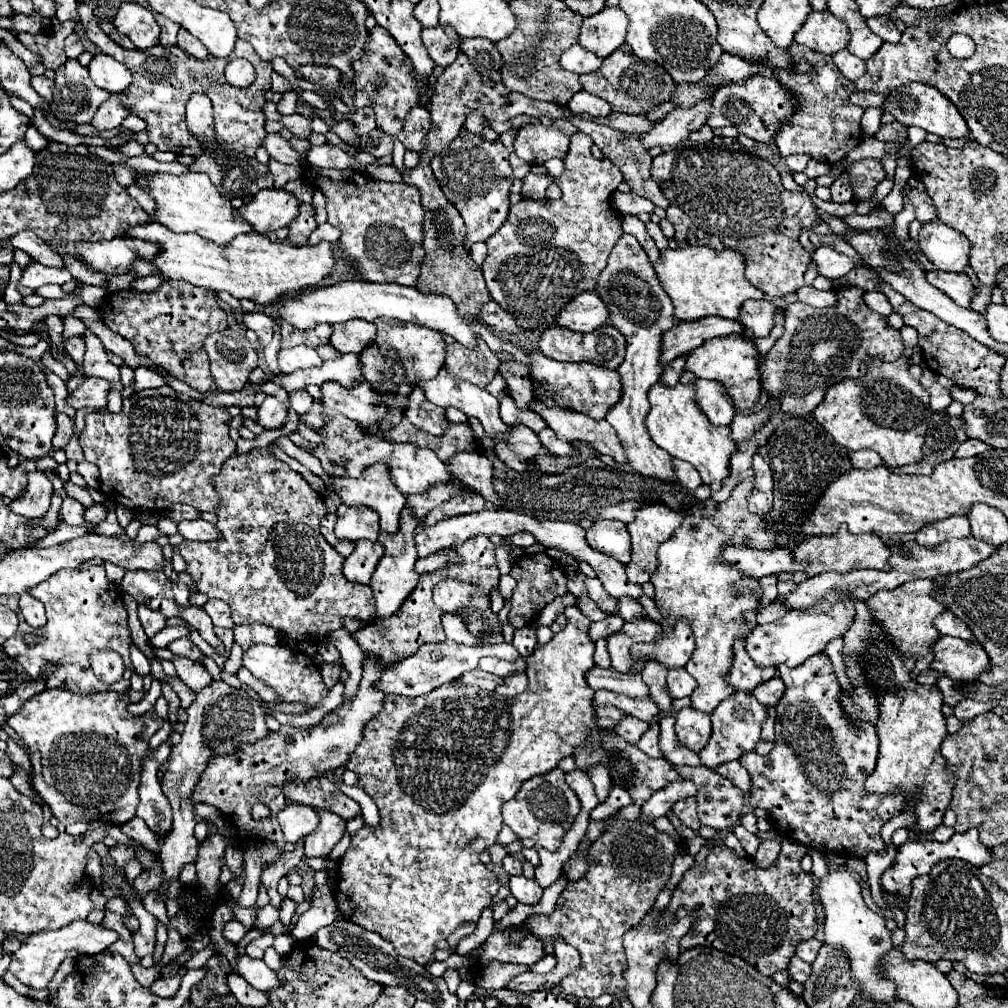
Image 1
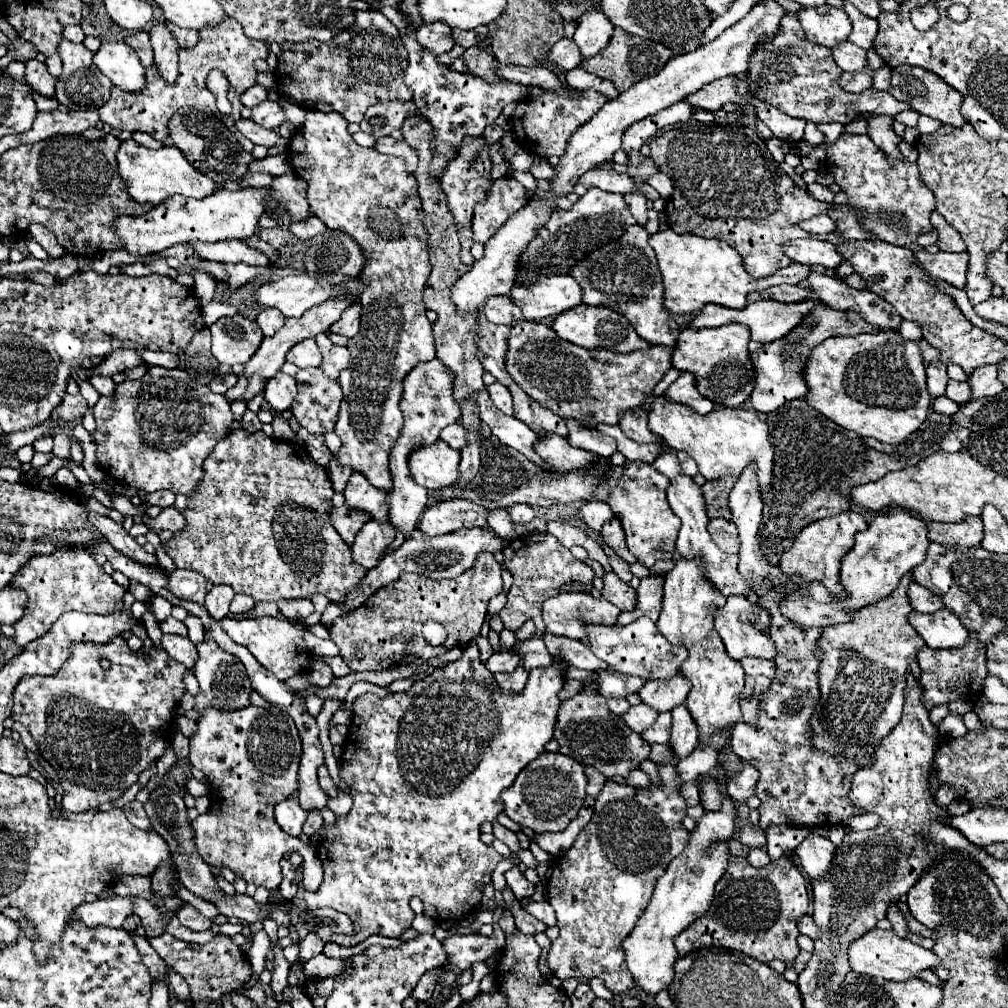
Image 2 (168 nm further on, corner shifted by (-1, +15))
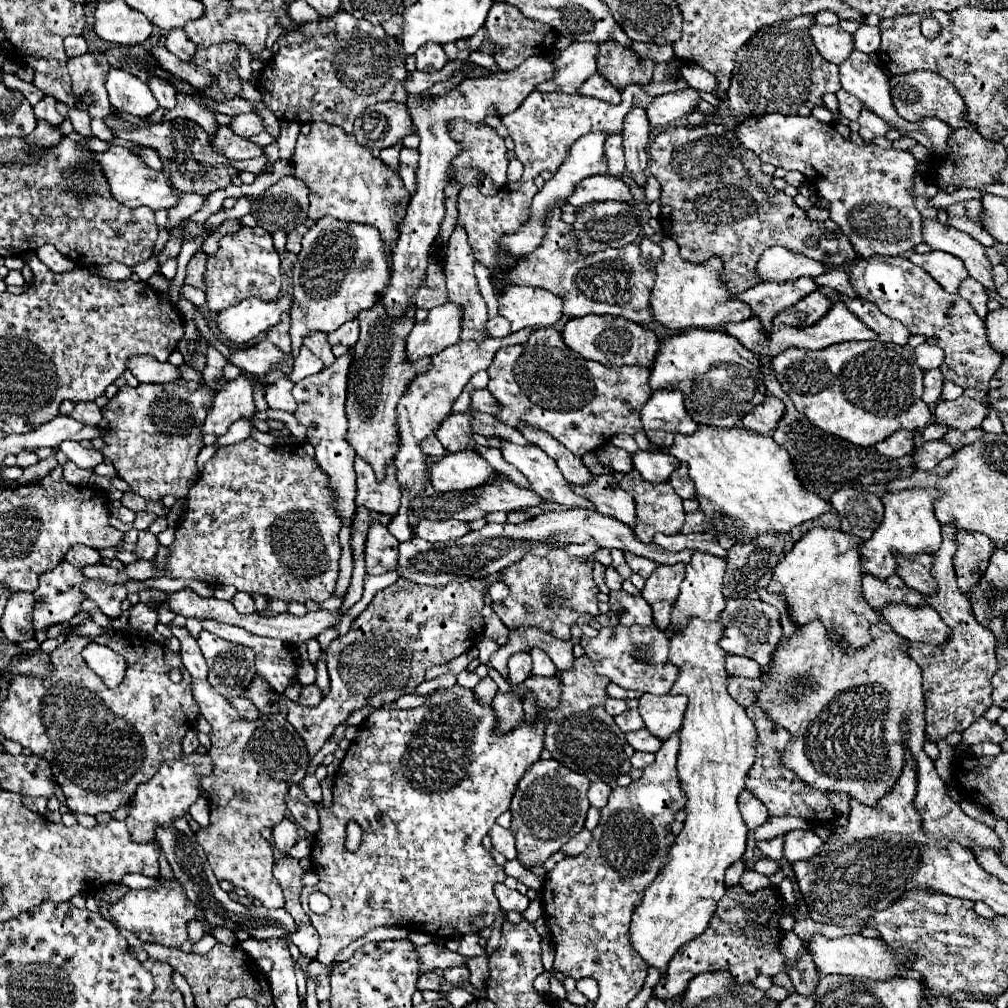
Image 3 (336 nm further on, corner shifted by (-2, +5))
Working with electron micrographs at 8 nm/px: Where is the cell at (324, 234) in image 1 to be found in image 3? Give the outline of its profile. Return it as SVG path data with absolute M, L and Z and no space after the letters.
M297 226L295 230L291 230L291 232L287 234L287 244L285 244L285 250L287 250L287 252L297 254L297 252L301 250L301 238L305 236L305 232L307 232L307 226Z

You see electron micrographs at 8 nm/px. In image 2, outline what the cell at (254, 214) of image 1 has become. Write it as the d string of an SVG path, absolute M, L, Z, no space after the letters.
M270 186L262 188L240 188L236 192L218 190L202 200L172 196L164 204L156 206L144 216L118 216L114 220L114 234L122 240L122 248L130 256L146 256L162 252L174 244L190 240L218 242L226 238L246 240L258 230L258 220L266 212L266 200L270 198Z

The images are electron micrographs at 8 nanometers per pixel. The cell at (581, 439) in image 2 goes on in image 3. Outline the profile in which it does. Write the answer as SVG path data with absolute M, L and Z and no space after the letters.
M605 446L605 450L597 450L597 456L603 464L609 464L615 472L631 472L633 462L631 462L631 452L615 448L615 446Z

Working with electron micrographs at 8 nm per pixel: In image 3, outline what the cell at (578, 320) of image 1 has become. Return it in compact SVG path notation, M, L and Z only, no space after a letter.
M507 286L503 294L497 294L497 302L499 316L509 320L511 332L553 326L563 316L563 300L541 288Z

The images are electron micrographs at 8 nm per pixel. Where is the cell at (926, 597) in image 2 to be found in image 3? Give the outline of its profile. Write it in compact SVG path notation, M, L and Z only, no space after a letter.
M863 574L861 590L863 590L863 598L867 598L873 610L879 610L891 602L905 602L909 606L925 604L921 594L917 590L911 590L897 574L893 574L891 578L885 578L883 582L879 582L879 578L875 578L873 574Z

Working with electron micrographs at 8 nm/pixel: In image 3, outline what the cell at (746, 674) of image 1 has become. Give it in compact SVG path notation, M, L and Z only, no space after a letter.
M741 598L741 600L727 600L725 610L719 614L721 624L725 626L723 638L721 638L721 648L727 654L737 654L737 656L747 656L759 662L761 666L767 666L771 660L771 650L775 650L777 642L783 636L783 628L779 626L779 612L761 600L751 600L751 598Z

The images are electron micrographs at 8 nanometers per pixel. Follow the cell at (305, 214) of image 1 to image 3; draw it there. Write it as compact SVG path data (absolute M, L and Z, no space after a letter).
M283 176L251 204L251 216L271 234L279 230L289 234L299 224L305 224L307 208L307 184L295 176Z

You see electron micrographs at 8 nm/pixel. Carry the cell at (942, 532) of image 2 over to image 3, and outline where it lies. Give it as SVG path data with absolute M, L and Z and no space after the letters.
M959 530L957 542L959 546L953 558L957 586L959 586L959 592L969 594L969 590L973 590L979 584L981 576L985 574L985 568L995 550L995 544L985 534L967 532L967 530Z

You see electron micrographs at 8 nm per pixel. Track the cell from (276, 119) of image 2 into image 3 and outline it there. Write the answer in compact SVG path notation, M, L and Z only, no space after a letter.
M253 112L233 116L231 122L229 122L229 128L231 128L235 134L241 134L241 136L253 136L253 134L263 132L263 126L261 126L261 122L259 122L259 116L253 114Z

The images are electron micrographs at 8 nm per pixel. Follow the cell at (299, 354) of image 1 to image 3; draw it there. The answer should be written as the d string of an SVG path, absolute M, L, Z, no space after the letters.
M301 346L301 352L299 356L295 358L295 364L293 364L293 372L291 372L291 382L299 382L311 374L317 374L323 370L323 362L311 354L311 350L307 350L305 346Z

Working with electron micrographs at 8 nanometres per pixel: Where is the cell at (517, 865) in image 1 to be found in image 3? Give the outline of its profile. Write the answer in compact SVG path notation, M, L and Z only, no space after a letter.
M495 824L491 828L491 840L493 840L493 848L499 850L501 854L507 856L507 860L513 860L517 856L517 850L515 850L515 836L511 830L507 828L501 828L499 824Z

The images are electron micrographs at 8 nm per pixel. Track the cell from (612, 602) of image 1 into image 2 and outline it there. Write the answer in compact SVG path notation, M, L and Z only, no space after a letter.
M614 572L604 574L602 598L616 604L620 610L632 610L636 604L636 592L628 584L624 584Z

